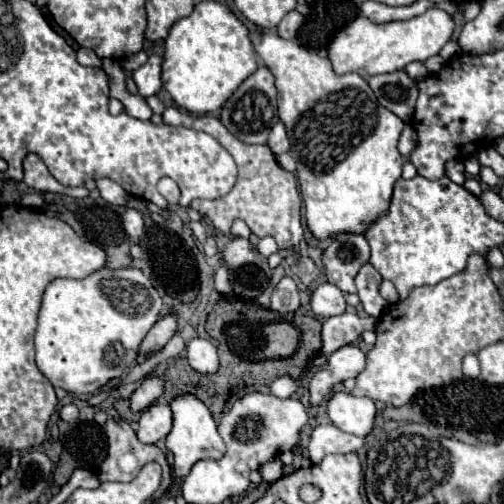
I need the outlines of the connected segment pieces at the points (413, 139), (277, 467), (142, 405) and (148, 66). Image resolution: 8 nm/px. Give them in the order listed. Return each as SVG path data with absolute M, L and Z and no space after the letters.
M407 125L401 133L401 139L399 139L399 153L403 157L409 157L409 153L415 149L415 145L417 145L417 133L411 125Z
M275 457L275 459L271 459L271 463L265 463L265 465L259 469L259 473L261 473L263 481L271 485L273 481L277 481L277 479L283 477L283 465L281 465L281 461Z
M155 375L147 377L147 379L131 393L131 397L129 397L131 411L133 411L133 413L141 413L143 409L151 407L151 403L155 403L155 401L161 397L163 385L165 385L163 377L155 377Z
M151 55L145 65L141 65L139 69L133 71L133 81L137 83L141 97L157 95L159 89L163 87L163 83L161 83L161 63L163 63L161 57Z

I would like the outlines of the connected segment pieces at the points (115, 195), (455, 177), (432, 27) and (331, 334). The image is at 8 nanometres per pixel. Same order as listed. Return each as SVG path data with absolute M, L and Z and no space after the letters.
M107 177L97 179L97 189L99 189L101 197L111 205L125 205L127 203L127 197L129 197L127 191L119 183L115 183L115 181L107 179Z
M451 159L451 161L447 161L447 165L445 165L445 175L447 175L451 181L455 181L457 185L463 185L463 181L465 181L463 161L461 161L461 159Z
M441 9L425 11L419 17L407 21L389 21L373 23L367 17L359 15L345 29L341 29L327 45L329 61L337 75L359 73L361 77L371 77L379 73L393 73L405 69L411 61L425 61L431 55L437 55L439 49L451 39L455 25L451 15Z
M341 313L335 317L327 317L323 321L323 347L325 355L331 355L339 347L357 341L363 331L373 329L377 319L373 317L359 317L357 313Z

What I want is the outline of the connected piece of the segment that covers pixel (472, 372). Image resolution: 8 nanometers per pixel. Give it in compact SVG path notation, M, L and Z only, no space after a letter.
M467 355L465 359L463 359L463 373L467 375L467 377L479 377L479 373L481 373L481 367L479 367L479 359L475 357L475 355Z

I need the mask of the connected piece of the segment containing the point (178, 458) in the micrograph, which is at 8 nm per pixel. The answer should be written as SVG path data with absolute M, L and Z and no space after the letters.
M183 393L183 395L177 395L169 403L169 407L173 411L173 429L165 437L165 449L173 453L173 473L177 477L185 477L189 473L189 469L199 459L219 459L219 457L223 457L225 443L217 433L217 425L211 417L211 411L207 409L207 405L201 399L197 399L191 393Z

